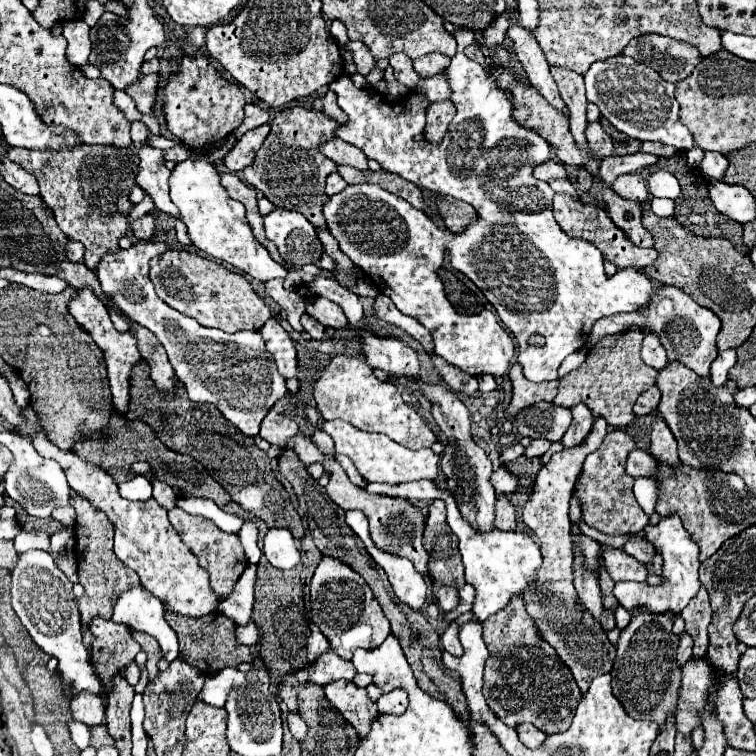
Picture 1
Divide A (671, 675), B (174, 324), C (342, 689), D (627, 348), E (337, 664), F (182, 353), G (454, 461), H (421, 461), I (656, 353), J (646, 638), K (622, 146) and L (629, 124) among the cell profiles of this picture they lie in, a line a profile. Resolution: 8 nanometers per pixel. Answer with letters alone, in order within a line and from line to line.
A J
B F
C
D
E
G
H
I
K
L

